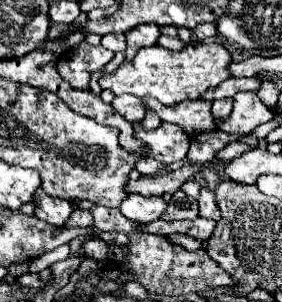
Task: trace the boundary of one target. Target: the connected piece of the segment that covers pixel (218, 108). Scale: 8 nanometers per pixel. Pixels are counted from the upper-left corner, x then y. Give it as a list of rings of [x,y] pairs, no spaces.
[[[225,98],[225,100],[215,100],[213,102],[213,120],[215,124],[221,122],[221,118],[227,118],[233,110],[233,100],[231,98]]]

